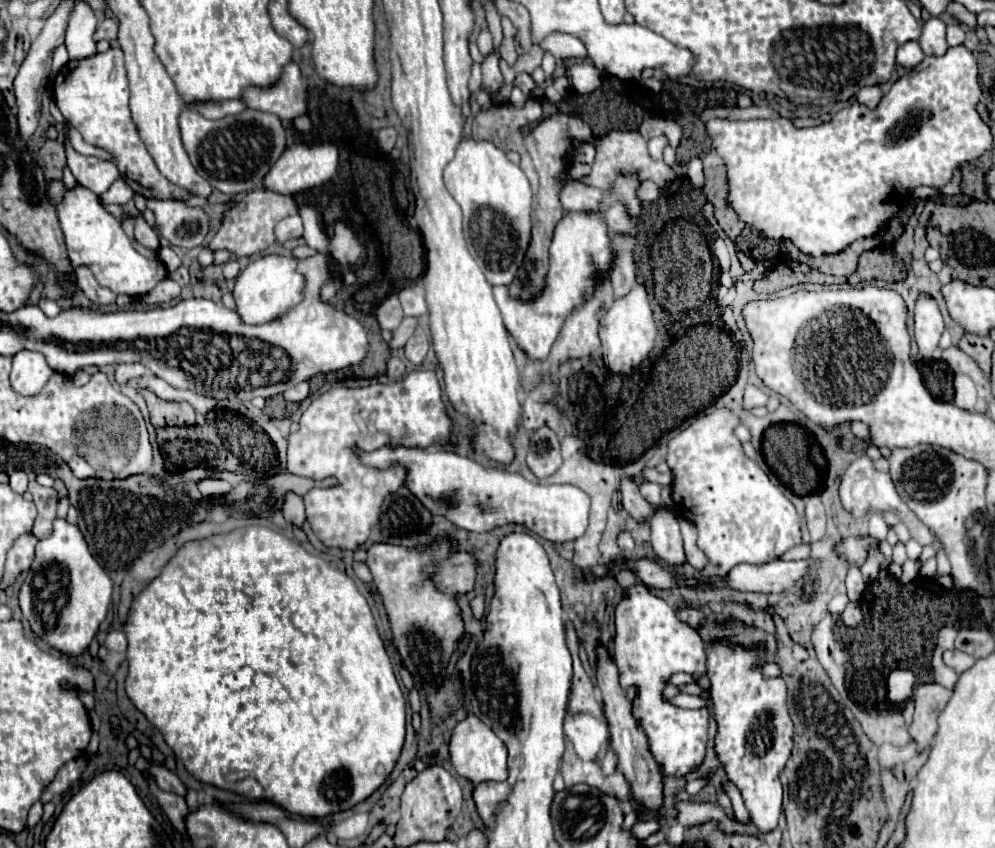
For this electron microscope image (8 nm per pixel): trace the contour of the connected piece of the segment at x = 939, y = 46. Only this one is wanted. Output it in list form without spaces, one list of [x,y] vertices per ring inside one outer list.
[[[930,17],[922,25],[922,35],[920,35],[918,43],[926,55],[944,55],[948,49],[946,23],[938,17]]]

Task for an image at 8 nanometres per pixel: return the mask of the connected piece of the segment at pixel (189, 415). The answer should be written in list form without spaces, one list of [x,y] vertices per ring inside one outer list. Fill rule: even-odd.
[[[140,389],[140,393],[148,403],[150,421],[154,427],[160,427],[160,425],[194,425],[196,423],[194,409],[190,403],[160,399],[150,389]]]

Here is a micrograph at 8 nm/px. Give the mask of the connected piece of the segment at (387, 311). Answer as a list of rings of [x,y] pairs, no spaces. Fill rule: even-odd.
[[[390,295],[386,301],[382,301],[382,305],[376,311],[376,317],[378,317],[378,323],[380,323],[382,329],[394,331],[400,325],[400,321],[404,319],[398,297],[396,295]]]

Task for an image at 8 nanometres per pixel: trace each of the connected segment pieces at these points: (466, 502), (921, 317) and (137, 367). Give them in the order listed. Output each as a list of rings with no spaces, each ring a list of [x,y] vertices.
[[[384,447],[372,453],[360,453],[360,457],[364,465],[380,469],[386,469],[392,463],[408,467],[406,487],[416,495],[416,499],[432,515],[442,515],[456,527],[472,533],[486,533],[516,523],[552,543],[566,543],[584,535],[588,525],[590,499],[584,491],[572,485],[532,483],[518,473],[500,467],[486,467],[452,451]]]
[[[920,293],[914,305],[914,333],[920,357],[930,357],[938,349],[942,331],[944,317],[936,299],[930,293]]]
[[[120,363],[120,365],[116,365],[114,377],[118,383],[126,383],[126,381],[136,379],[140,375],[146,375],[146,373],[148,373],[148,369],[140,363]]]

